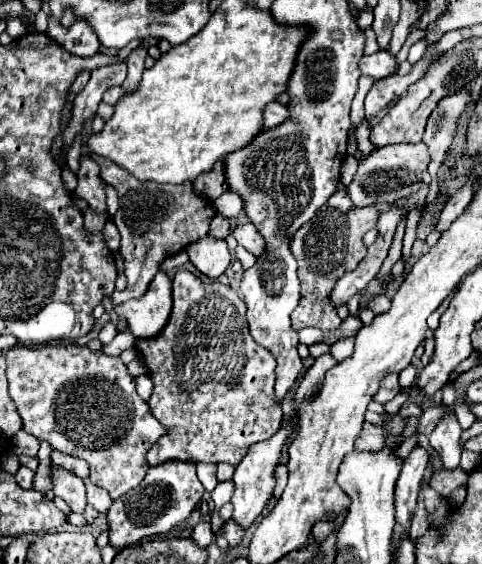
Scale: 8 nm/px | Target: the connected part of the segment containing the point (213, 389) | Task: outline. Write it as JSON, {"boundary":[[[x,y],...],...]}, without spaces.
{"boundary":[[[179,270],[173,278],[173,312],[169,324],[153,340],[137,342],[137,350],[143,356],[155,390],[149,398],[149,408],[159,422],[169,428],[169,434],[161,436],[159,442],[149,450],[147,462],[151,466],[167,460],[189,460],[189,462],[227,462],[237,466],[247,454],[249,446],[267,440],[273,430],[279,430],[283,410],[275,408],[277,400],[273,394],[275,366],[277,360],[269,350],[261,348],[247,330],[245,302],[231,286],[221,282],[209,282],[209,286],[187,270]]]}

